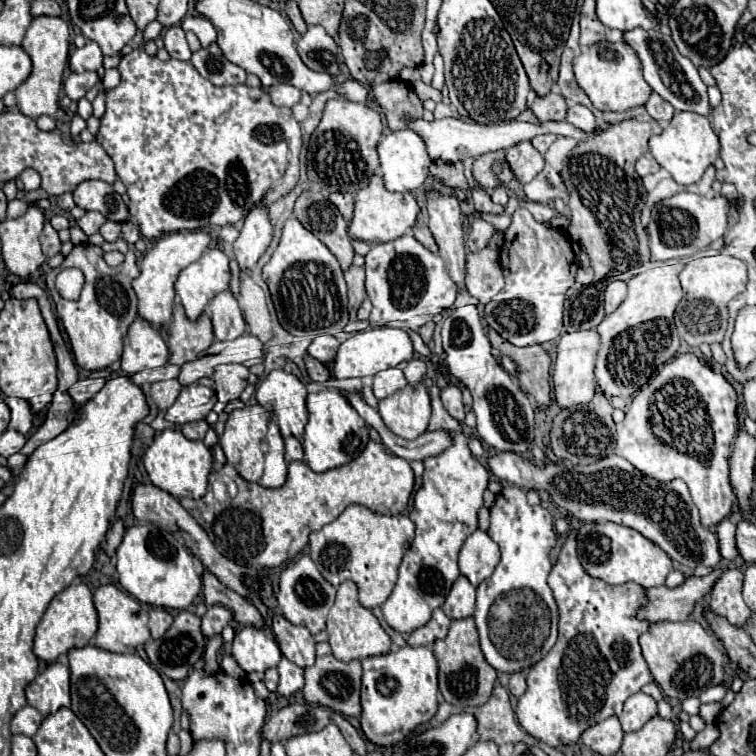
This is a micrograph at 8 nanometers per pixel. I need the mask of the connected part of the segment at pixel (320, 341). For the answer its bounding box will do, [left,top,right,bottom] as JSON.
[308,335,338,363]

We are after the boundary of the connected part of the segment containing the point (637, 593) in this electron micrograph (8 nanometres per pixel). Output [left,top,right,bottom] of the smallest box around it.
[516,535,652,747]

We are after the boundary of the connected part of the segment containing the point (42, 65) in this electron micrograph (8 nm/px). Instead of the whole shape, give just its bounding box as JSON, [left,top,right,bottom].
[16,15,70,123]

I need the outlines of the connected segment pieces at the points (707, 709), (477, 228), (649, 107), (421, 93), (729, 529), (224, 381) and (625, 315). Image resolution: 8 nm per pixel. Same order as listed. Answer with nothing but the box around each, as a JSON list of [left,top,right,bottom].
[[700,703,722,723],[466,217,496,251],[644,93,674,123],[412,81,442,101],[716,519,738,561],[214,365,248,403],[596,261,684,397]]

